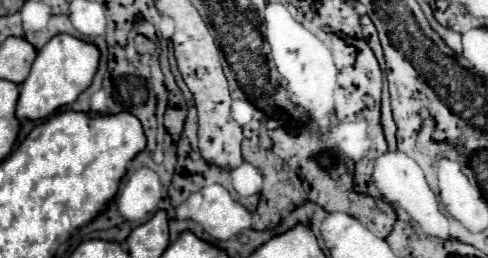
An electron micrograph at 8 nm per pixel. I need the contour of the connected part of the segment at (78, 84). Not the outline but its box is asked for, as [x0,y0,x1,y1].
[16,34,100,120]

